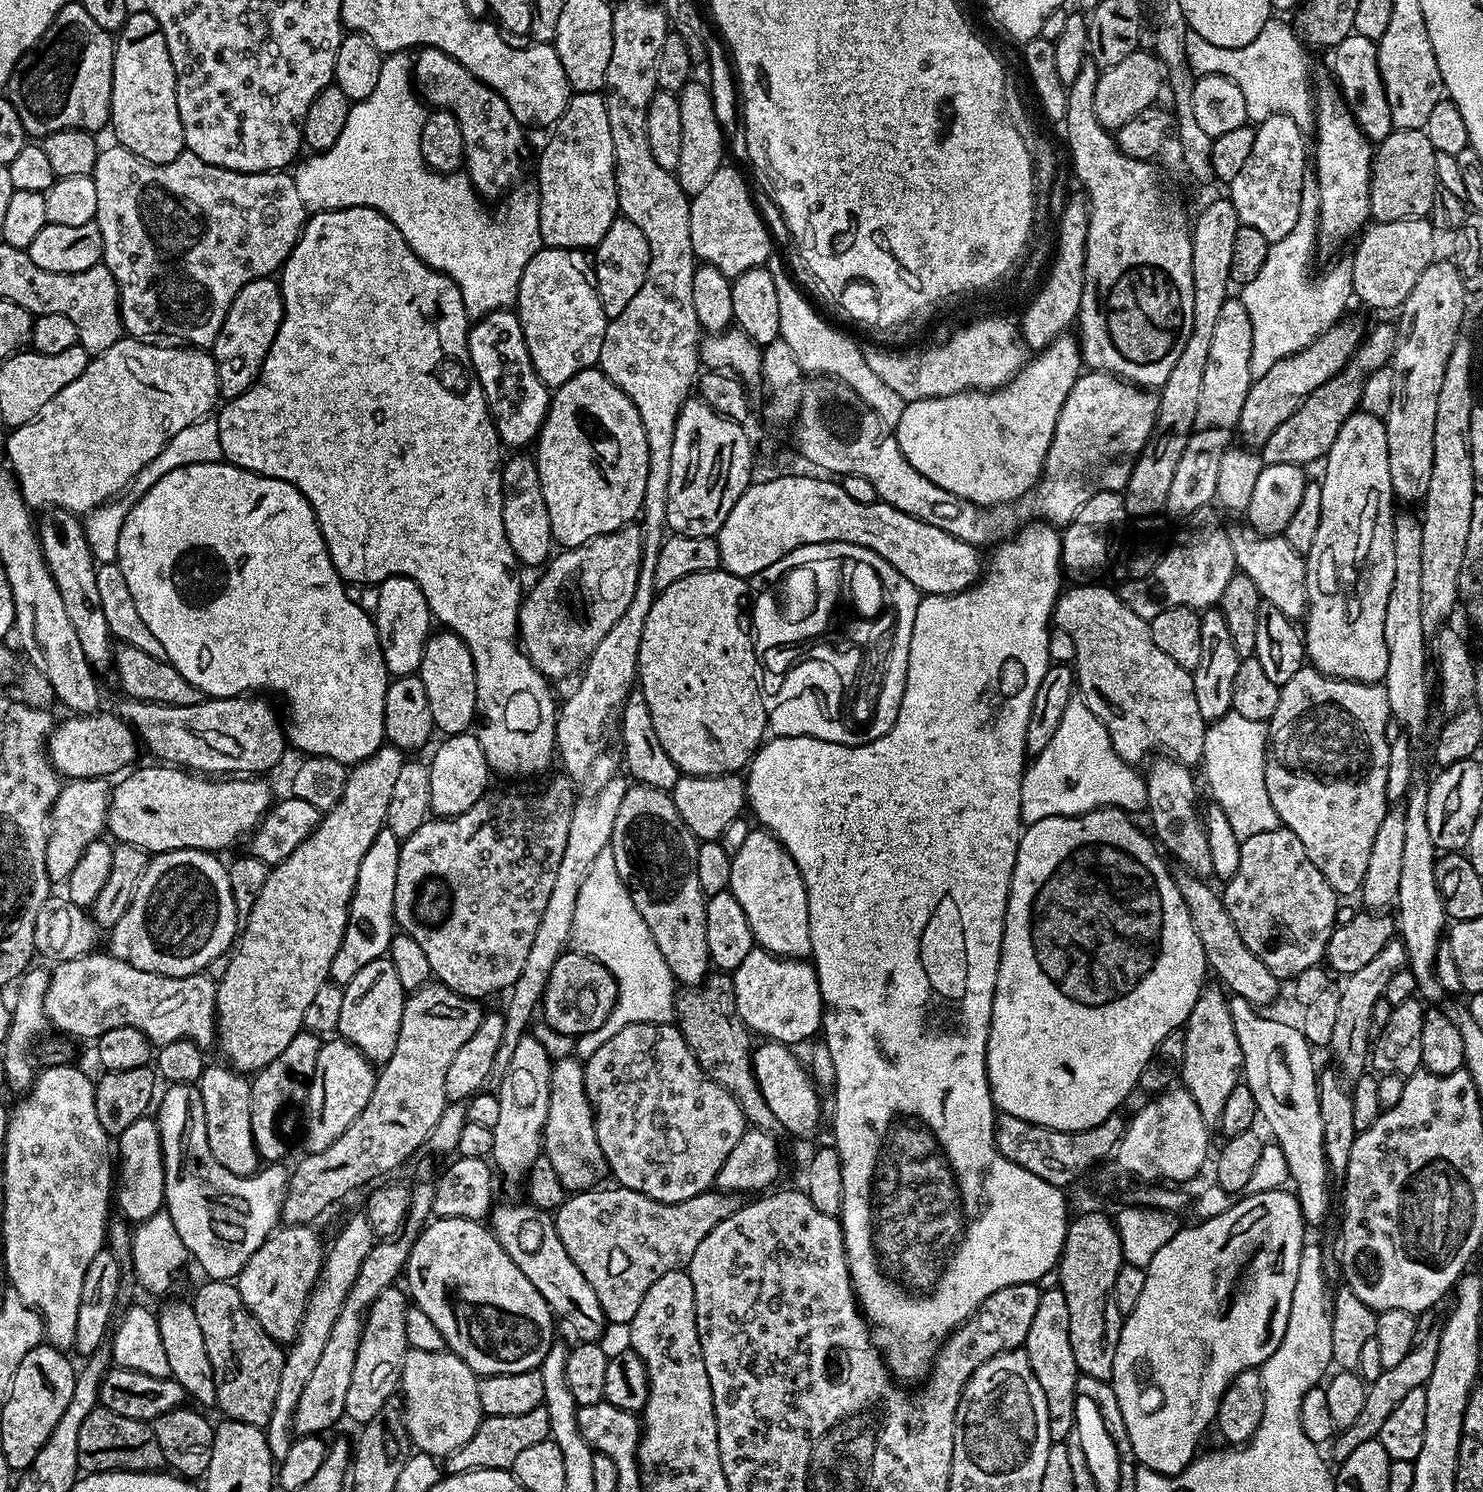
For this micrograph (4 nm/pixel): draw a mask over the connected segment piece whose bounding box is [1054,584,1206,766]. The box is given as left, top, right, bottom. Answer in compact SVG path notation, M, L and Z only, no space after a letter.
M1104 584L1065 587L1056 600L1054 624L1055 627L1066 630L1066 634L1070 634L1074 641L1074 684L1079 699L1084 701L1090 714L1094 714L1094 718L1106 726L1112 749L1126 763L1139 765L1140 759L1143 761L1151 757L1157 750L1189 766L1199 765L1203 761L1206 722L1198 710L1198 698L1194 698L1191 671L1178 666L1174 658L1169 658L1162 654L1162 650L1158 650L1152 637L1151 623L1134 614L1134 610L1122 602L1119 591L1112 589L1111 592Z

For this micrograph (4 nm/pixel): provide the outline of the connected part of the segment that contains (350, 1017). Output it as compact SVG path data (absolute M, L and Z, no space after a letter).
M381 958L366 962L350 982L343 985L342 1010L338 1017L336 1032L339 1039L355 1046L374 1066L390 1062L394 1046L398 1046L398 1030L402 1026L402 1010L406 999L406 989L398 979L392 961Z

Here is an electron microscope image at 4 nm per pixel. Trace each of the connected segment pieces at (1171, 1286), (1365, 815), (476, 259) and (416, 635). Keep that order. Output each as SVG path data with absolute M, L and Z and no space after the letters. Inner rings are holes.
M1287 1187L1241 1195L1224 1213L1194 1224L1196 1225L1193 1228L1181 1227L1174 1234L1174 1238L1170 1238L1170 1242L1166 1242L1166 1246L1162 1246L1162 1250L1158 1250L1158 1254L1154 1254L1154 1258L1148 1263L1146 1286L1142 1286L1138 1306L1134 1306L1130 1315L1123 1317L1120 1326L1118 1350L1114 1354L1114 1370L1110 1381L1114 1394L1117 1395L1122 1419L1126 1424L1130 1446L1133 1447L1132 1456L1140 1459L1139 1463L1143 1467L1161 1472L1163 1476L1178 1474L1197 1455L1201 1447L1200 1439L1208 1427L1210 1429L1213 1427L1220 1399L1232 1379L1251 1368L1259 1369L1260 1365L1268 1361L1270 1354L1278 1350L1282 1334L1286 1334L1286 1322L1290 1318L1290 1298L1294 1298L1294 1282L1298 1282L1300 1252L1306 1243L1304 1237L1306 1221L1304 1215L1300 1213L1300 1203L1296 1201L1295 1191Z
M1303 666L1285 685L1280 686L1278 706L1271 720L1267 721L1268 747L1264 758L1264 777L1270 802L1278 814L1281 825L1298 834L1302 846L1306 846L1306 854L1310 854L1310 862L1314 862L1314 866L1322 870L1326 882L1330 882L1332 889L1341 897L1355 897L1359 893L1366 872L1366 861L1370 858L1370 846L1374 846L1374 834L1378 834L1378 826L1382 826L1382 818L1390 807L1386 794L1386 770L1390 766L1390 746L1386 738L1386 726L1389 722L1388 699L1383 683L1359 684L1353 680L1339 680L1333 676L1323 676L1318 669L1311 666Z
M404 54L385 55L380 62L378 86L374 86L374 94L370 94L366 99L353 103L351 107L349 107L346 126L342 130L342 134L338 134L338 142L334 142L334 146L330 146L330 150L309 155L309 160L302 161L303 159L301 159L299 163L295 165L295 168L297 168L294 168L294 175L296 177L296 185L298 186L298 195L302 197L304 207L309 213L330 212L333 208L373 208L382 213L386 218L390 218L390 222L394 222L394 226L398 226L402 238L406 238L410 250L414 250L416 257L423 264L429 264L435 272L444 273L445 276L448 276L458 286L458 290L462 294L462 302L466 306L469 317L479 318L491 312L507 309L509 306L515 305L516 291L520 285L522 274L530 262L530 258L534 258L536 251L542 247L542 241L540 239L540 202L537 193L535 191L527 192L526 189L520 188L521 186L513 187L511 191L503 197L502 202L500 202L504 204L497 206L495 220L494 217L487 216L487 214L484 213L483 206L479 204L481 201L478 199L478 193L476 189L473 188L472 182L468 179L467 175L434 172L431 168L426 167L420 150L422 122L426 115L426 108L414 91L414 77L410 71L409 57L408 60L406 57L407 55Z
M409 576L384 577L378 585L378 610L374 613L374 619L382 658L389 673L393 677L419 673L422 650L434 624L433 614L420 587Z

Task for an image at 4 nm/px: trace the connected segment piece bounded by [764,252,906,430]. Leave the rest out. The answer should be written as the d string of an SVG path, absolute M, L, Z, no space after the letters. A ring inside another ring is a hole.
M773 252L764 265L770 270L774 286L777 287L780 337L791 347L805 373L838 379L850 386L865 406L884 423L885 428L895 430L902 418L905 401L886 382L880 381L870 370L864 357L864 348L848 335L826 322L806 300L797 286L784 274L779 253Z

